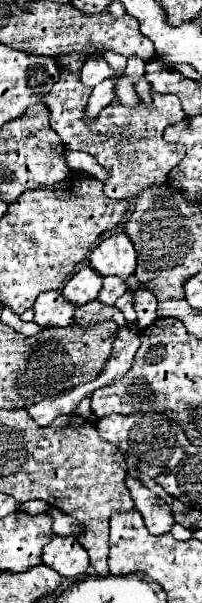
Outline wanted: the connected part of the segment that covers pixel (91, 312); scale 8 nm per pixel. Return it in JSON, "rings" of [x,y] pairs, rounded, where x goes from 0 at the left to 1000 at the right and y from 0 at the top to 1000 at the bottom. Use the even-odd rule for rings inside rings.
{"rings":[[[490,496],[381,509],[361,526],[371,526],[371,536],[401,536],[401,539],[450,539],[450,536],[480,536],[480,532],[510,532],[510,529],[550,529],[589,542],[609,542],[629,536],[619,526],[609,526],[609,519],[569,506],[490,502]]]}

